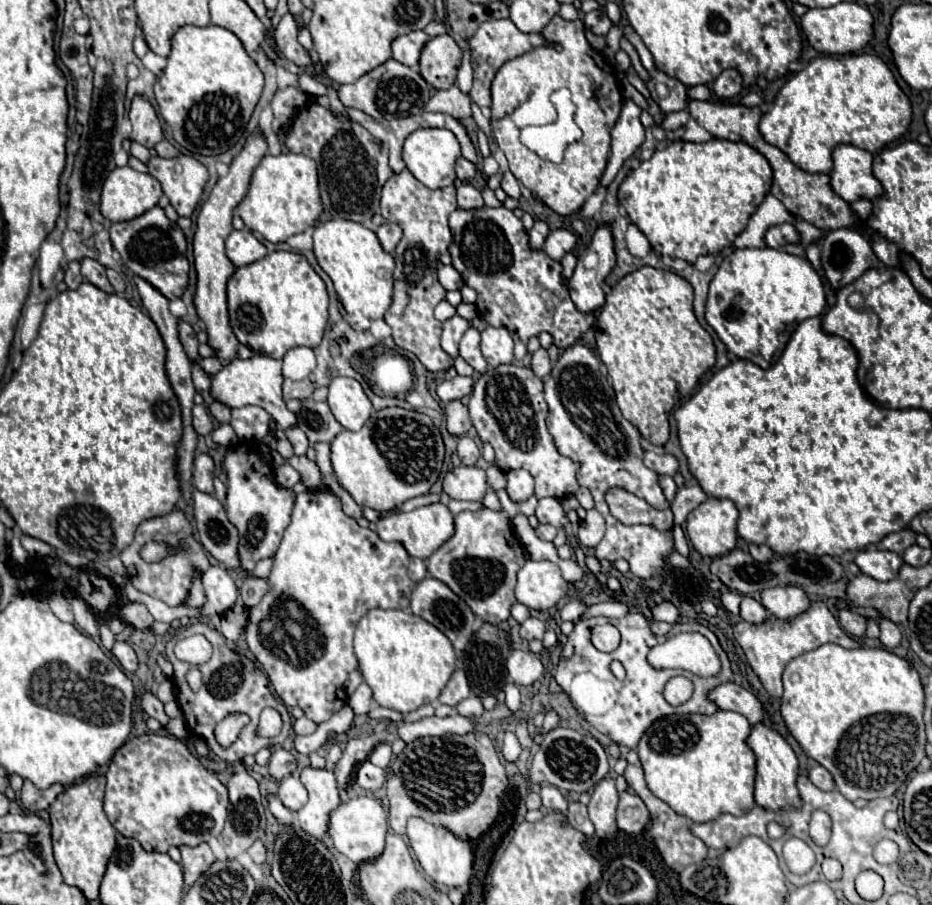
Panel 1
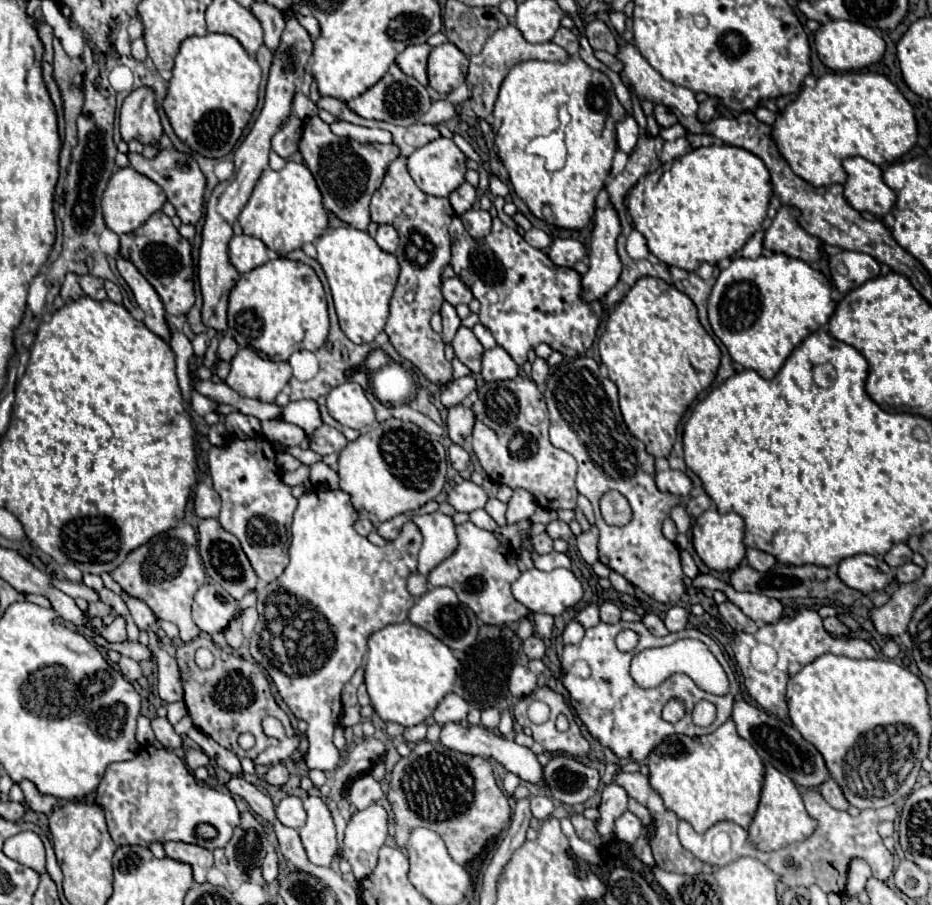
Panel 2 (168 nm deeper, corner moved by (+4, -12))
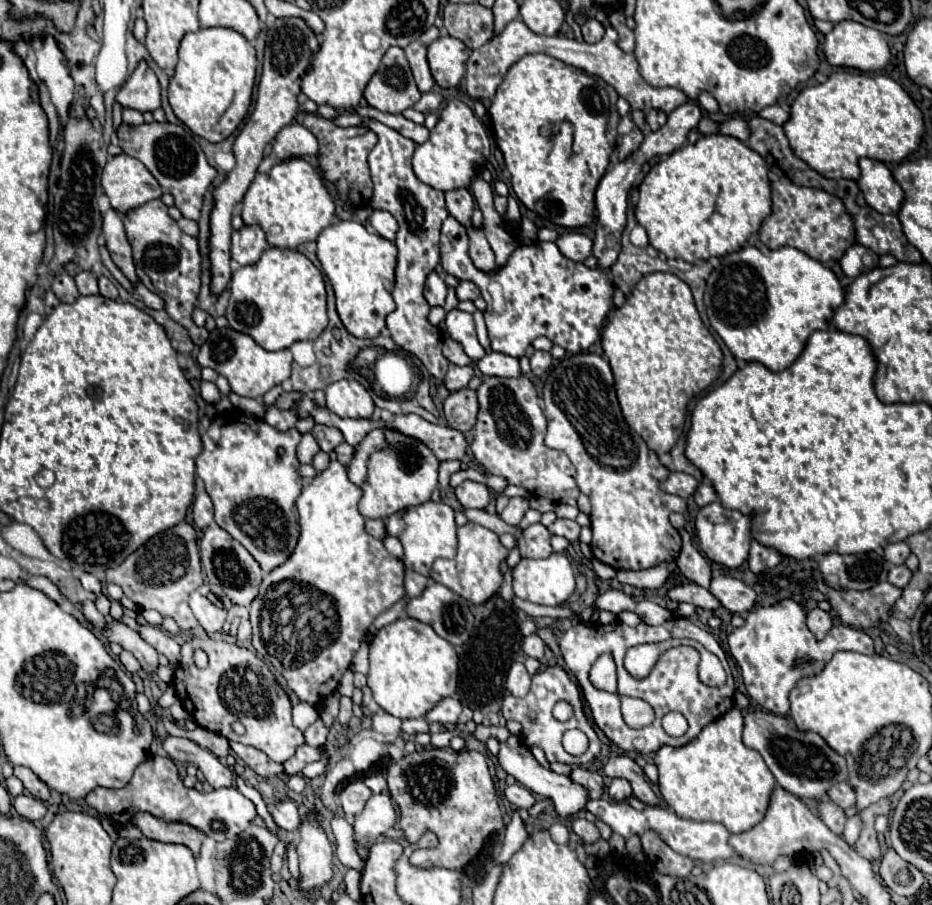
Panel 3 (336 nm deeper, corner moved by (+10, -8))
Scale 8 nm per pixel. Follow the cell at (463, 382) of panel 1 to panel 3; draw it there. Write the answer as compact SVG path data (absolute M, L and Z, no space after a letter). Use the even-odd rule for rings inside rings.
M451 364L443 382L445 382L445 386L447 386L449 392L457 392L461 388L467 388L467 384L469 384L471 378L473 378L473 368L471 366L463 366L461 368L461 366Z

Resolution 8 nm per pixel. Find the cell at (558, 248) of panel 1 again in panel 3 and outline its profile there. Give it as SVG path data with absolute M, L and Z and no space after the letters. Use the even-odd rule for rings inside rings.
M565 232L557 238L555 244L565 258L575 260L575 262L583 262L591 254L591 246L593 246L591 238L579 232Z

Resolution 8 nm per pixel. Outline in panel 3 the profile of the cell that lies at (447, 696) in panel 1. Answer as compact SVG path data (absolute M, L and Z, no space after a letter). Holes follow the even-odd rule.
M443 698L435 708L431 708L427 712L427 720L429 722L441 722L441 724L447 724L447 722L457 722L459 720L459 714L461 714L461 702L457 698Z

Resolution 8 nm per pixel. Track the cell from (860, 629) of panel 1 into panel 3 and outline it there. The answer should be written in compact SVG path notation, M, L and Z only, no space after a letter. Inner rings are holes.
M815 608L815 610L807 612L807 626L817 638L823 638L831 628L831 616L827 612L823 612L821 608Z

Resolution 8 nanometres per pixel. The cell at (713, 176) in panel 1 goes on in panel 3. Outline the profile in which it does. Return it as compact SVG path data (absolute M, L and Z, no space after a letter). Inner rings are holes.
M721 134L703 136L655 164L639 184L639 202L635 206L635 218L647 230L649 244L665 258L679 258L689 264L739 250L769 214L771 186L763 158L741 140Z

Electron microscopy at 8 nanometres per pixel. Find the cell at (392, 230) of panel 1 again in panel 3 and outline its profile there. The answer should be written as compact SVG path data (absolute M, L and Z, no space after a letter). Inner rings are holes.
M375 210L375 212L371 214L369 222L371 222L373 230L375 230L379 236L387 238L389 242L395 240L395 234L397 234L397 222L395 222L395 218L393 218L389 212Z

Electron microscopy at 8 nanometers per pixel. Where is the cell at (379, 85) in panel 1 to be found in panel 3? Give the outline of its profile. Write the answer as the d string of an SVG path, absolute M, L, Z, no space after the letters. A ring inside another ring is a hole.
M395 46L385 52L379 70L373 74L363 92L363 98L369 106L385 114L401 114L419 102L421 92L415 86L413 74L401 48Z

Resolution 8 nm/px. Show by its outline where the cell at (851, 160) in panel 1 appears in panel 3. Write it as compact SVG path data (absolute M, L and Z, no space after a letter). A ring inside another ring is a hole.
M861 158L859 168L861 176L857 184L867 204L881 214L895 214L903 202L903 190L893 180L891 170L883 162L871 158Z

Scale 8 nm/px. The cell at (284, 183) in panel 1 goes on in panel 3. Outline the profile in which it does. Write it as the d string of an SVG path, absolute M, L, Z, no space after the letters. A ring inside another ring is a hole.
M289 158L275 164L269 172L257 174L243 196L241 218L247 226L257 224L267 236L267 242L277 248L297 248L317 236L333 222L335 204L311 164L303 158Z

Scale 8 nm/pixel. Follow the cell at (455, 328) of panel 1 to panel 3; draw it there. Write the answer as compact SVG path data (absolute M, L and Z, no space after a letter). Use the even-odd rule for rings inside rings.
M431 272L425 282L425 300L429 306L445 306L445 296L447 296L447 286L443 278L437 272Z

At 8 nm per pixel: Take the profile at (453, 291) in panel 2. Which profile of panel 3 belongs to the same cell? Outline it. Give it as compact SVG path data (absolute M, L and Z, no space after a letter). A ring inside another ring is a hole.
M459 282L455 294L459 300L475 300L479 296L479 288L473 282Z

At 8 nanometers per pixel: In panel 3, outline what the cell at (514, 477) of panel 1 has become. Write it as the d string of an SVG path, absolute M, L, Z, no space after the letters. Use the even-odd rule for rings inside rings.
M509 498L509 504L507 504L507 508L501 512L501 518L503 518L507 524L515 526L515 524L519 524L519 520L521 520L523 514L527 512L527 508L529 508L529 500L527 500L527 498Z

